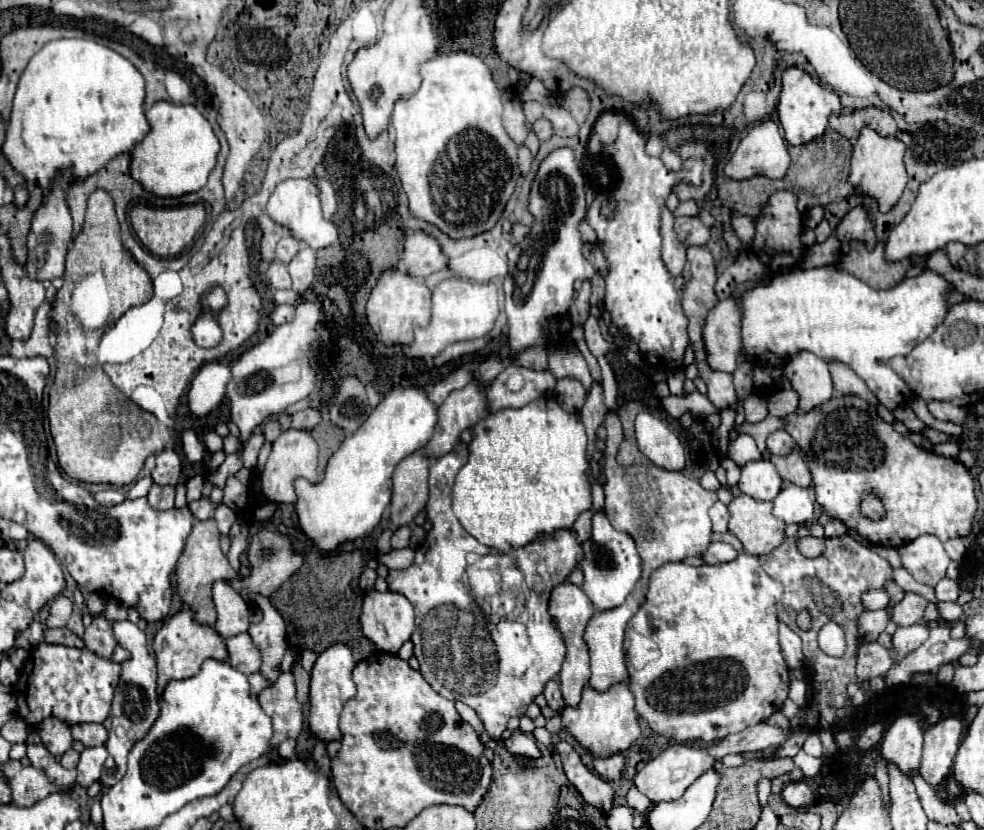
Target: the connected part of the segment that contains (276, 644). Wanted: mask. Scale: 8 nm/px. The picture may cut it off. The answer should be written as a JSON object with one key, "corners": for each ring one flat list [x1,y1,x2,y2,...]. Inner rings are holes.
{"corners":[[254,595,254,599,262,609,264,617,260,623,250,625,248,635,252,637,254,645,262,655,262,665,260,665,262,677,274,683,280,677,280,661,284,657,284,651,288,649,286,629,280,613,270,605,270,599,262,595]]}

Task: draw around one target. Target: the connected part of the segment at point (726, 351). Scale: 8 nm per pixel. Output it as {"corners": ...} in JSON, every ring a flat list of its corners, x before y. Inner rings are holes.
{"corners":[[732,297,716,303,716,307,706,315,702,339,710,369,734,373,742,349,742,339,740,339,740,307]]}

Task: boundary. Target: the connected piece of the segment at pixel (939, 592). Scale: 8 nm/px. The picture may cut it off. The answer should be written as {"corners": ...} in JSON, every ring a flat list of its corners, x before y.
{"corners":[[944,577,936,587,936,599,938,601,956,601,958,595,960,595,960,587,958,587,958,581,952,581,948,577]]}

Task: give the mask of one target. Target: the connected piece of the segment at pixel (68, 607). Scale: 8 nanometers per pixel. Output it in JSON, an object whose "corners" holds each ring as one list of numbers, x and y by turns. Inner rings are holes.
{"corners":[[58,595,50,605,50,617,44,625,46,627,64,627,72,615,72,609,74,609,72,601,64,595]]}

